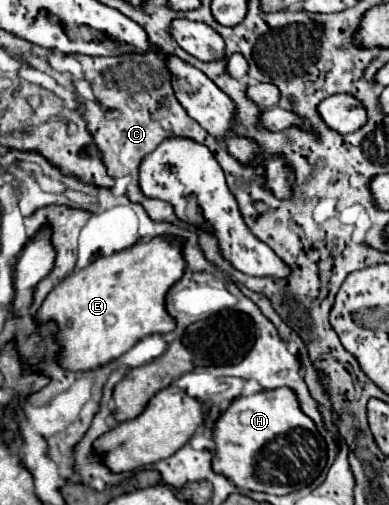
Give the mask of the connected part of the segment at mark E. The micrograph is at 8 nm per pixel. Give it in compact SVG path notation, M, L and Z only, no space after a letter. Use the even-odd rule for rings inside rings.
M155 236L151 242L137 242L111 256L99 256L89 266L71 272L45 298L39 318L57 320L59 342L63 344L61 366L67 370L101 368L149 334L167 334L177 328L167 312L165 298L187 268L183 244L175 246L167 236Z

